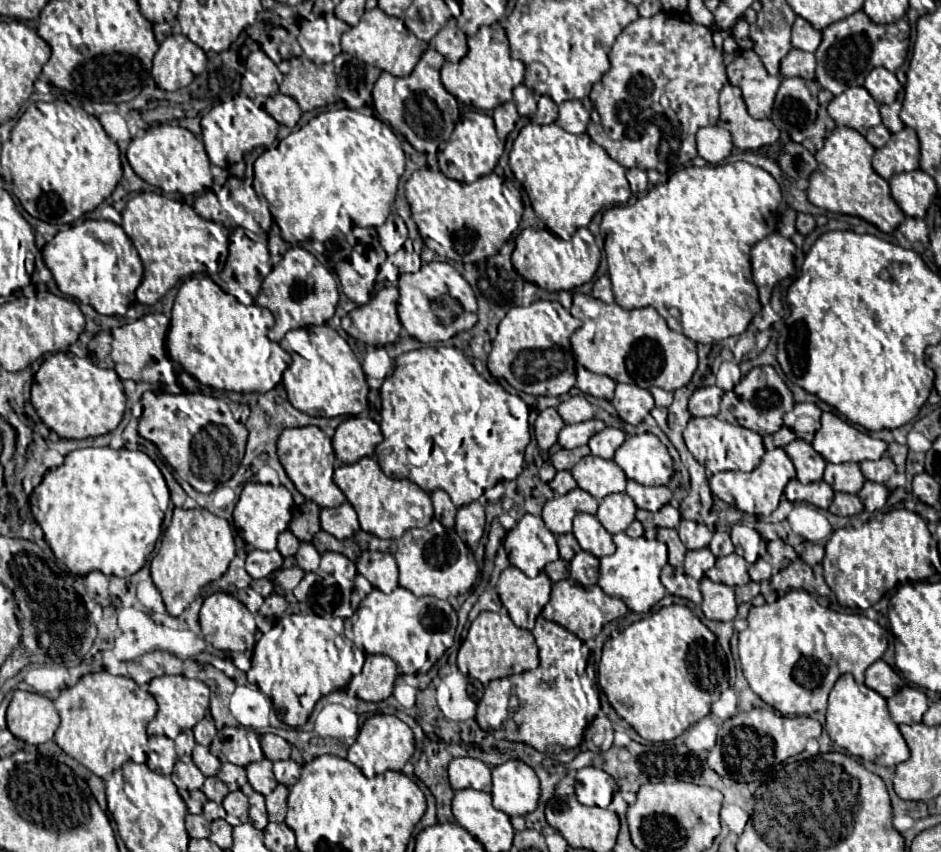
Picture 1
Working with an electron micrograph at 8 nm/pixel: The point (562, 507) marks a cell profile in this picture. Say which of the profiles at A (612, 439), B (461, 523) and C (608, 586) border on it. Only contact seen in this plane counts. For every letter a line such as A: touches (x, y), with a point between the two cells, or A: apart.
A: apart
B: apart
C: apart

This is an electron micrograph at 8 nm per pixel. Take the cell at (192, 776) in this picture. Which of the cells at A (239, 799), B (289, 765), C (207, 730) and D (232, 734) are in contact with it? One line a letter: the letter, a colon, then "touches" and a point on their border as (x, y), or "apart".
A: apart
B: apart
C: apart
D: apart

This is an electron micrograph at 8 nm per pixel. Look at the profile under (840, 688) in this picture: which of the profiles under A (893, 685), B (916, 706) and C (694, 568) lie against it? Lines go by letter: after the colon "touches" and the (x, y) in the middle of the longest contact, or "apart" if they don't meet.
A: touches (874, 690)
B: touches (890, 713)
C: apart

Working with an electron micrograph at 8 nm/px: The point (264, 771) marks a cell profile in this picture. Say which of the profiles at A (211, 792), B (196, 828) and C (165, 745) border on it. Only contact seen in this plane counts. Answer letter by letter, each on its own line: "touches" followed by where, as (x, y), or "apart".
A: apart
B: apart
C: apart

